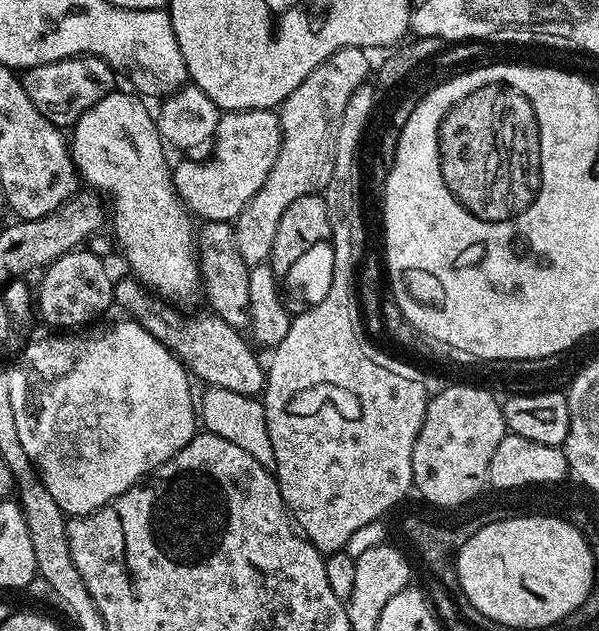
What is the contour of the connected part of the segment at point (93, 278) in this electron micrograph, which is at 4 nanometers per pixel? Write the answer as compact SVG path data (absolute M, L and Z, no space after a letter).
M71 251L62 254L47 266L48 274L40 285L40 307L52 325L84 327L87 321L100 317L114 305L114 281L104 270L105 262L91 251Z

